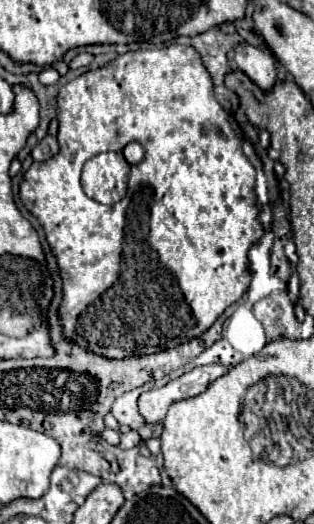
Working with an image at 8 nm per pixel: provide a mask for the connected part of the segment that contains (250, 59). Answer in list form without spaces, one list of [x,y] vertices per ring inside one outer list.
[[[248,43],[238,45],[234,63],[236,63],[236,69],[246,73],[252,79],[252,83],[256,83],[262,91],[268,93],[276,85],[276,61],[264,49]]]

